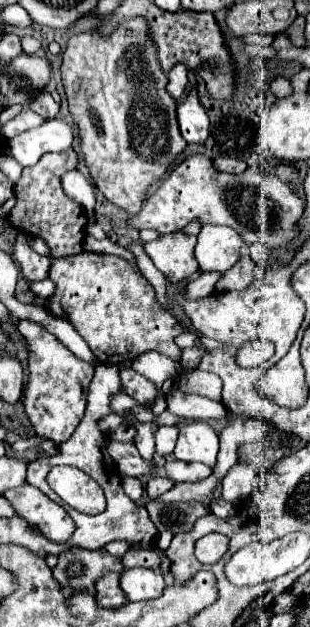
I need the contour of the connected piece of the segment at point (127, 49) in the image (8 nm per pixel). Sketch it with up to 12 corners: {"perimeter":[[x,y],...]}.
{"perimeter":[[143,18],[73,36],[95,186],[135,216],[187,146]]}

